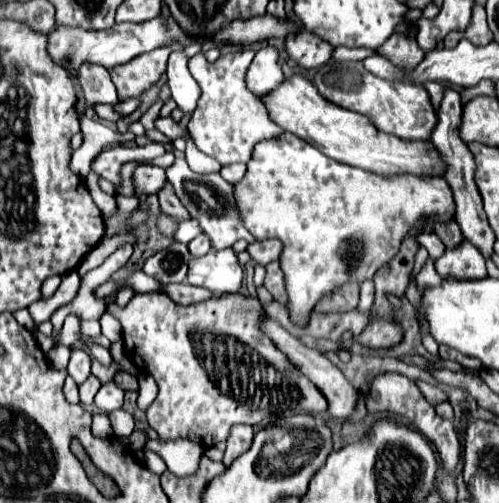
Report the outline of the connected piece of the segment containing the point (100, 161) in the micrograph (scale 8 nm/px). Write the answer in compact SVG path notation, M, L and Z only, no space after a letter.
M153 141L134 147L119 145L99 153L99 157L93 161L91 167L107 181L121 187L121 167L127 161L152 160L163 153L165 153L165 147L161 143L153 143Z

